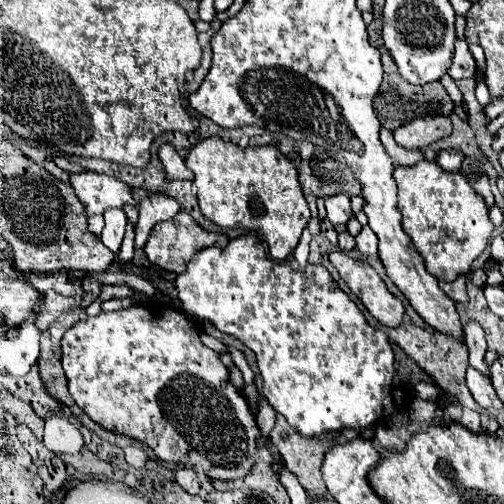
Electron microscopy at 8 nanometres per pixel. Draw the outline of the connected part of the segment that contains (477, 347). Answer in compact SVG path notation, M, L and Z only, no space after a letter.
M468 323L464 329L464 337L466 337L466 345L470 349L470 365L474 369L478 369L484 377L490 377L490 367L484 361L486 339L484 339L482 327L478 323Z

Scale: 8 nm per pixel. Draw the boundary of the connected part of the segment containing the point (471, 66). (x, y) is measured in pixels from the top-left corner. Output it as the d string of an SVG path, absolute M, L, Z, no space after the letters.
M456 39L456 43L454 43L454 59L452 59L448 73L452 79L476 77L476 61L464 39Z

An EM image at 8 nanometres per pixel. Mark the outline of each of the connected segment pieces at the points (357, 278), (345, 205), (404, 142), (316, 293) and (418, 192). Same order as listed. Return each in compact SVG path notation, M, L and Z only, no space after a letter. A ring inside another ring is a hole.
M332 251L328 255L330 263L338 269L342 281L350 287L350 291L364 303L370 315L386 327L396 327L402 323L404 305L396 299L378 277L378 273L360 259L352 259L344 251Z
M346 193L326 197L324 203L326 203L326 213L332 225L348 223L348 217L352 215L352 207L350 207L350 197Z
M430 115L418 117L416 121L402 125L394 131L394 141L404 149L422 149L442 137L452 133L450 117L446 115Z
M244 233L236 239L230 239L228 245L224 249L212 245L212 247L204 247L200 251L196 251L190 259L190 263L186 265L186 271L180 273L174 281L176 285L176 291L178 291L178 299L182 303L182 309L186 311L188 317L198 317L198 319L208 319L210 323L214 323L220 331L224 333L230 333L234 335L236 339L240 339L248 349L254 351L256 355L256 363L258 363L258 369L260 369L260 375L262 375L262 395L266 397L266 401L276 409L276 413L280 413L288 425L292 429L296 429L302 437L316 437L320 433L326 433L326 431L338 431L338 429L344 429L344 427L356 427L356 429L366 429L370 427L374 421L386 418L390 416L392 411L396 411L398 403L406 400L406 392L401 384L396 382L398 373L394 366L394 353L392 353L392 347L390 347L390 341L388 337L370 327L368 321L364 319L362 311L356 307L356 303L336 285L336 281L332 279L332 275L326 271L326 267L322 265L298 265L294 259L290 261L274 261L272 257L268 257L262 241L252 235L252 233Z
M420 161L412 167L396 167L392 175L398 185L398 211L402 215L402 229L410 235L414 247L424 257L426 269L436 279L448 283L452 283L458 275L466 275L494 233L484 199L460 173L446 173L436 165L436 161Z

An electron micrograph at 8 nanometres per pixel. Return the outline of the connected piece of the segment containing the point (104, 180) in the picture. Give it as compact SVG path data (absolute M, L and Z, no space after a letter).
M82 171L70 175L70 185L76 191L76 197L86 205L88 215L104 213L112 207L122 207L124 203L134 203L130 195L130 187L122 183L116 177L94 173L94 171Z

